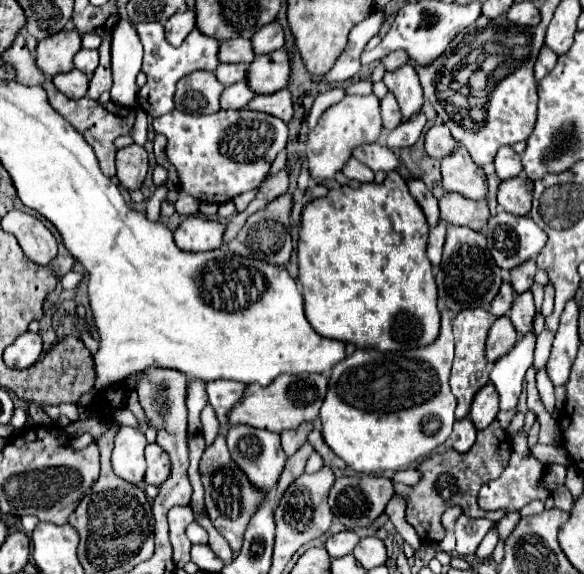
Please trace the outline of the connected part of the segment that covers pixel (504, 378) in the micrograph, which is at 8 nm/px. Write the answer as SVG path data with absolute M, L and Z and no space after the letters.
M530 332L528 336L522 336L522 340L516 342L514 348L492 366L490 380L494 382L500 394L500 410L516 408L526 370L532 366L534 344L536 344L534 332Z

